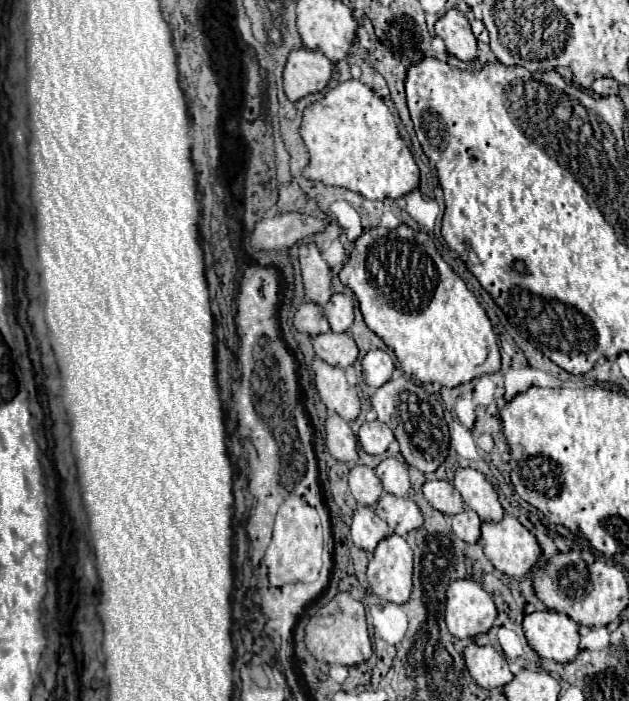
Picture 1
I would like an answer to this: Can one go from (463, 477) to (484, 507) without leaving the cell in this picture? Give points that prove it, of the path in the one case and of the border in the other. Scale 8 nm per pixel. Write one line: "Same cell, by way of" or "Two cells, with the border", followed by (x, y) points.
Same cell, by way of (481, 496)

